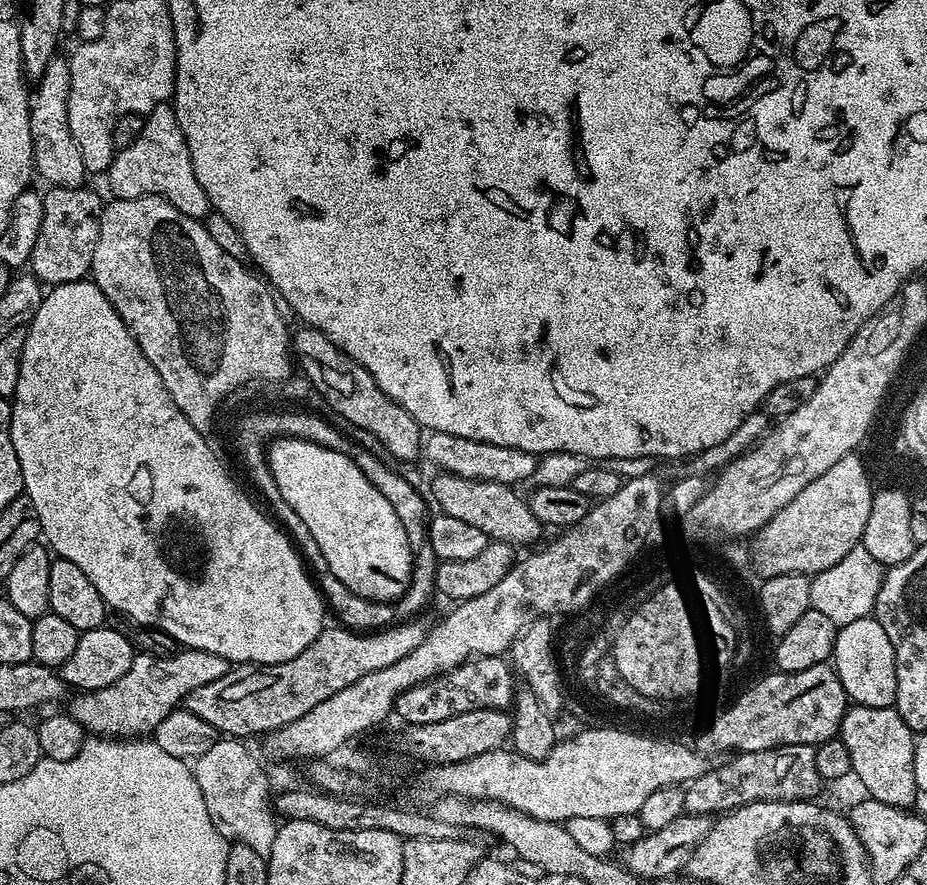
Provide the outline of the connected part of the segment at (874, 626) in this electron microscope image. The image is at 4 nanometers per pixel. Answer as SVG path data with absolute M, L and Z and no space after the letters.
M871 615L838 628L831 663L853 705L861 704L871 708L890 708L895 705L898 674L894 646L890 646L886 630L882 630L880 623Z

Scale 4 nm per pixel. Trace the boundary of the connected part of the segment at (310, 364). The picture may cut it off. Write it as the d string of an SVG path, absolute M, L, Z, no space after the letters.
M300 326L290 336L290 348L294 353L295 363L299 371L314 382L314 390L322 394L331 411L338 413L346 422L354 422L354 426L362 426L369 434L374 434L376 444L384 447L396 460L412 460L422 452L422 429L417 420L398 402L394 402L374 382L372 375L354 358L350 358L326 334L316 328Z

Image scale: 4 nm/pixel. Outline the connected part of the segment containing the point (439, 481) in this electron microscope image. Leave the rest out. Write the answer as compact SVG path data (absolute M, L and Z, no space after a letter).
M440 472L432 480L432 496L436 499L440 512L482 530L482 534L486 534L489 541L497 540L513 546L532 544L539 538L542 525L531 513L527 499L516 492L518 491L509 485L499 484L497 480L458 478L448 472Z

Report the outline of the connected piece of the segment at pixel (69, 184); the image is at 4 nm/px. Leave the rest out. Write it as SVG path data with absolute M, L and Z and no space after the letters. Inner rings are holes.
M58 54L46 66L46 70L35 81L30 92L30 138L32 139L32 163L37 177L53 188L78 188L85 183L86 173L82 154L70 134L70 66L63 55Z

